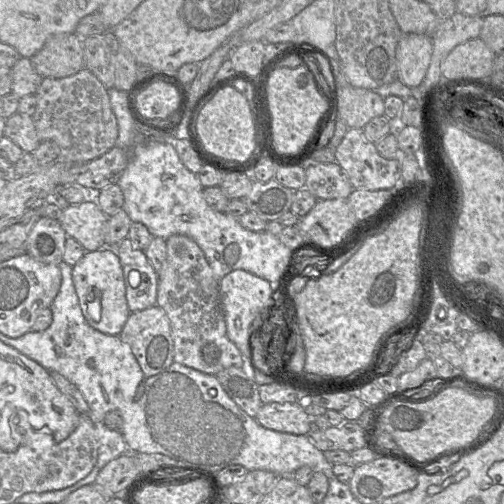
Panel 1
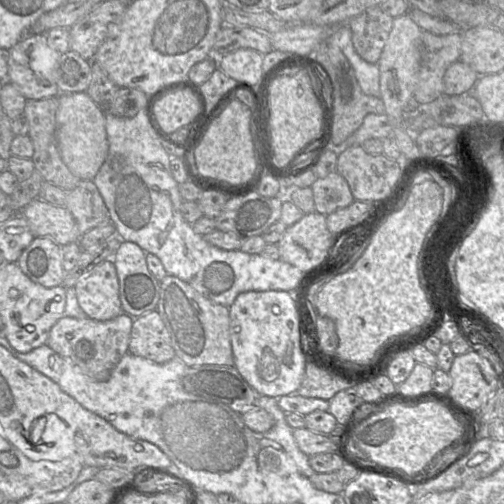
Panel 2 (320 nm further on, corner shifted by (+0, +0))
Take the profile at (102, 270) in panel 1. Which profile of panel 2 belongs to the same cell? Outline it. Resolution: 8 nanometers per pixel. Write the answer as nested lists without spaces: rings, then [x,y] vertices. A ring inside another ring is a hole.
[[[112,259],[97,265],[74,286],[76,297],[86,316],[107,321],[120,315],[119,280]]]

